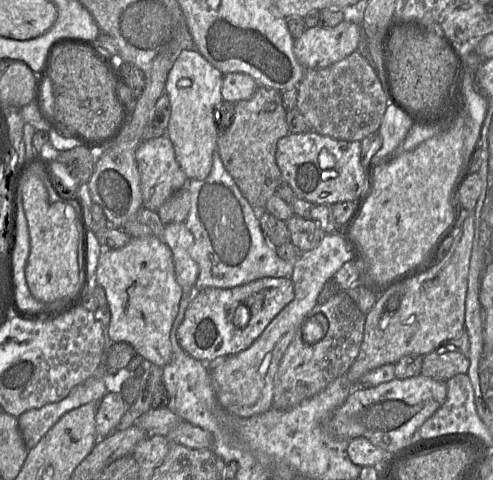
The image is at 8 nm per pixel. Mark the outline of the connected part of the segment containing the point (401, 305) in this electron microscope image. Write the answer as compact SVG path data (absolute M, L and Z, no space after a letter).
M470 212L463 223L460 240L439 263L430 263L423 273L378 295L377 302L366 315L359 355L346 374L351 383L358 385L369 371L385 364L395 364L405 355L426 355L447 340L466 332L465 310L469 287L467 254L473 233L474 217Z

